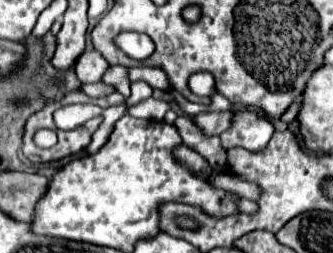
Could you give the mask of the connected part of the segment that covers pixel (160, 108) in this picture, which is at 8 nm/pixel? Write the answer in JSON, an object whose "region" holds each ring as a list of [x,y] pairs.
{"region":[[[147,98],[147,100],[141,100],[139,104],[131,106],[127,110],[129,116],[135,116],[135,118],[147,118],[147,120],[163,120],[165,112],[169,110],[169,104],[165,100],[157,100],[157,98]]]}

